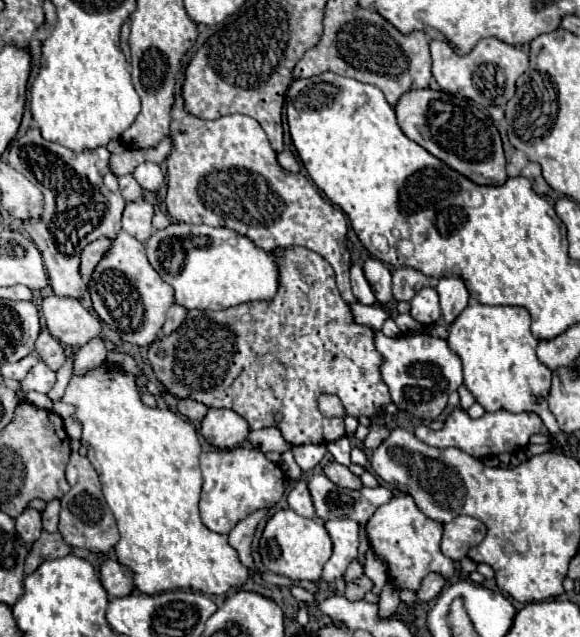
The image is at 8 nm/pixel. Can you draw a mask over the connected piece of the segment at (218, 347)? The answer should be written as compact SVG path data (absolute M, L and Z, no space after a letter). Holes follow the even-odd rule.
M286 247L286 249L280 249L278 253L274 253L276 257L276 263L278 263L278 291L274 295L272 301L250 301L250 303L242 303L242 305L236 305L236 307L230 307L230 309L224 309L224 311L188 311L188 317L186 321L182 323L180 329L176 329L172 335L168 337L162 337L162 339L156 339L150 349L148 349L148 361L154 369L154 375L156 379L168 389L170 395L178 397L178 399L194 399L198 403L204 403L206 407L224 407L224 409L232 409L236 411L240 417L244 417L250 425L250 429L266 429L266 427L278 427L282 437L286 439L286 443L290 445L306 445L306 443L312 443L312 445L326 445L326 443L332 443L340 437L344 437L344 421L342 419L328 419L324 417L320 411L318 411L318 395L322 393L332 393L332 395L338 395L344 403L344 409L346 409L346 415L352 415L352 417L360 417L360 415L366 415L368 419L380 419L380 409L384 409L390 401L390 393L388 393L388 387L386 383L382 383L382 377L380 377L380 365L382 365L382 355L378 355L376 347L374 347L374 331L368 329L368 327L362 327L362 325L356 325L354 319L352 319L352 313L350 313L350 307L342 301L338 289L336 289L336 281L334 281L334 269L330 267L330 263L326 263L326 259L322 259L318 253L306 249L306 247ZM280 413L282 415L282 421L276 423L274 421L274 415Z

